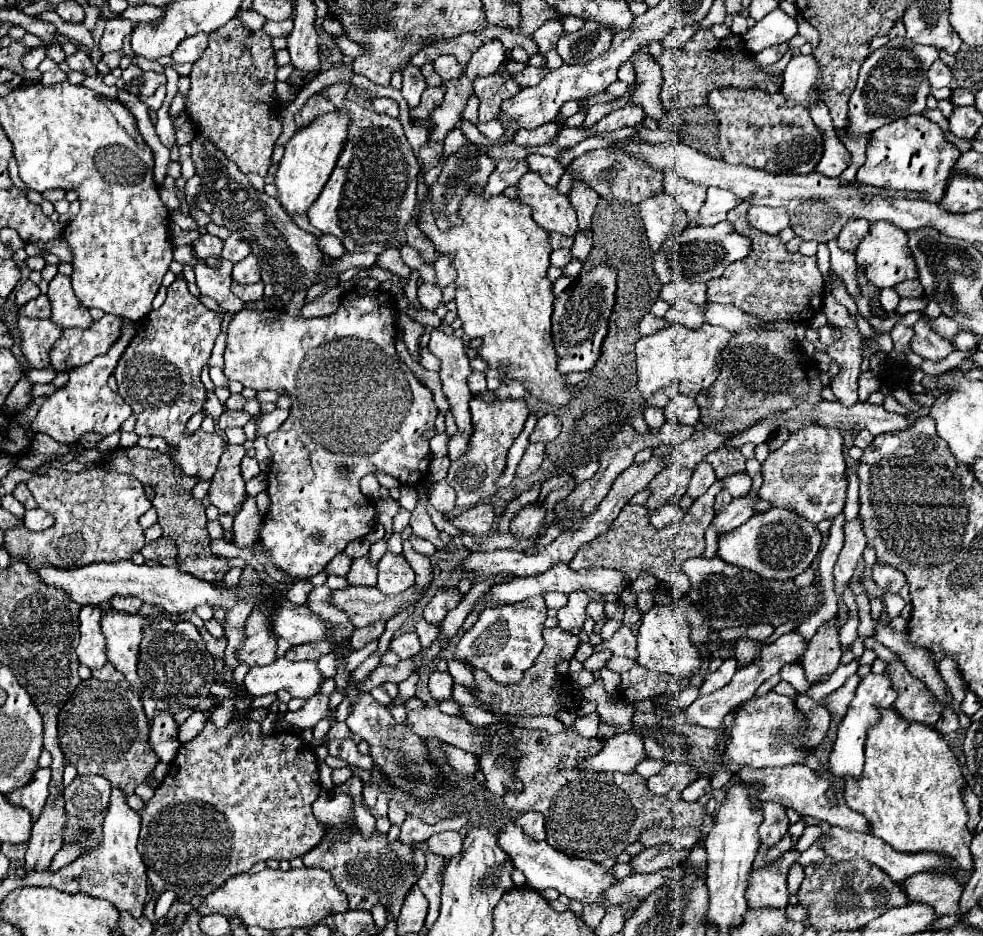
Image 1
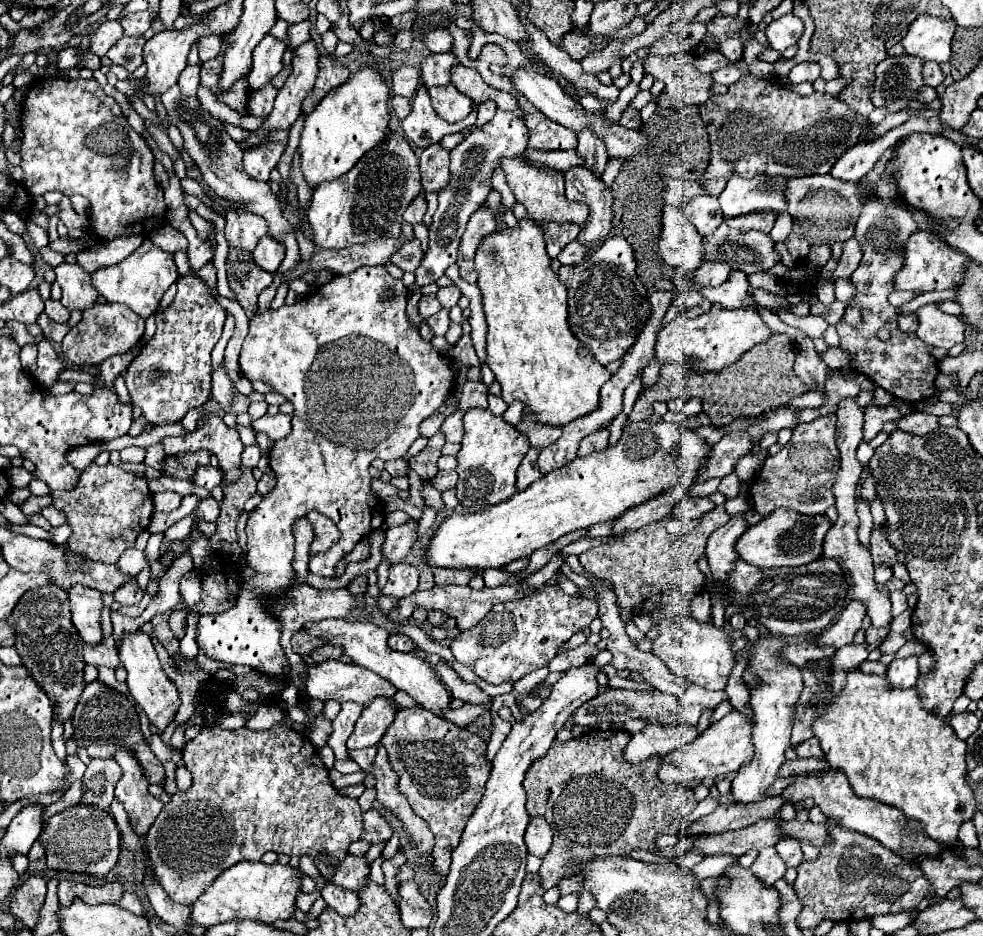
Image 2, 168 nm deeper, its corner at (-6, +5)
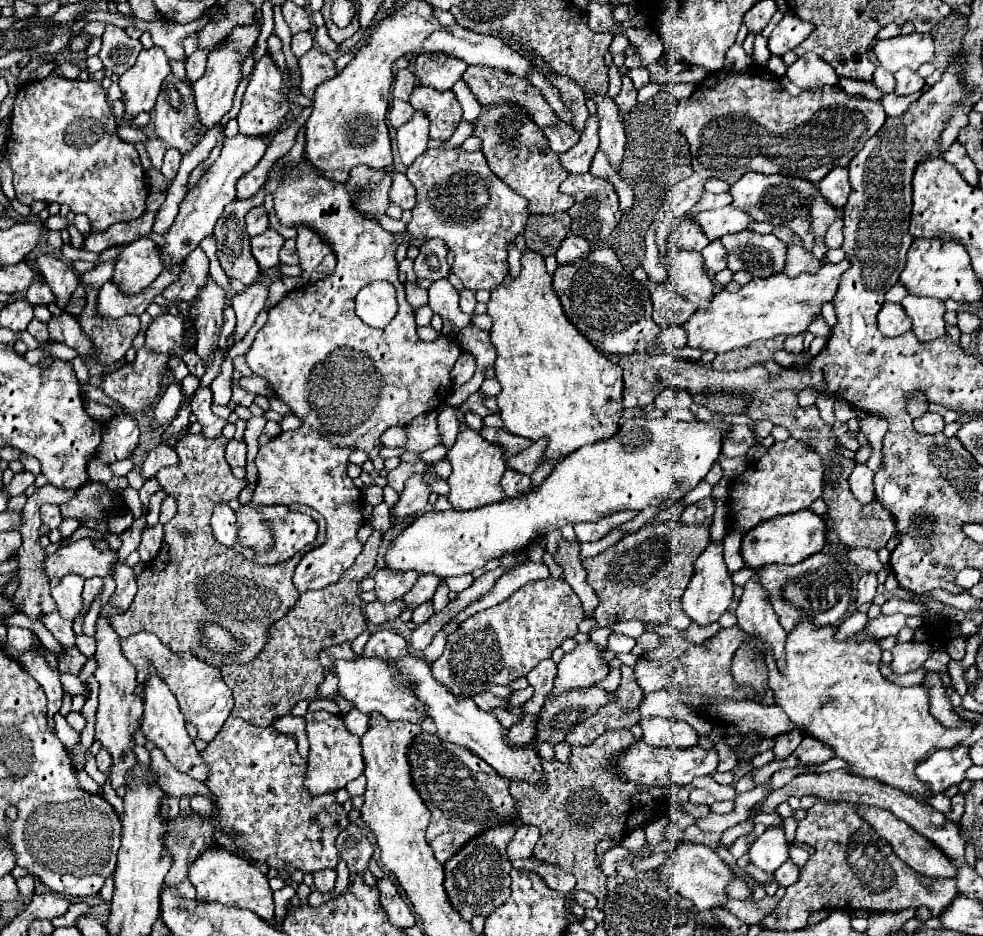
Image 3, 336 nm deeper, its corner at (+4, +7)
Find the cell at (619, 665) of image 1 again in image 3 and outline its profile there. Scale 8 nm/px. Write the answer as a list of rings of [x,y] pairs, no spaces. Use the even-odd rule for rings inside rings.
[[[644,631],[644,633],[636,639],[636,647],[632,649],[632,655],[634,655],[634,657],[644,655],[646,651],[654,649],[654,647],[658,645],[658,641],[662,641],[662,637],[660,637],[660,635],[656,635],[654,631]]]

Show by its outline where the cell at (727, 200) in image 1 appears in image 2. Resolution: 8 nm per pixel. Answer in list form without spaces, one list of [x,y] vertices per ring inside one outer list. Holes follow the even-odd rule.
[[[756,175],[752,179],[732,177],[718,197],[722,215],[726,219],[738,217],[744,213],[782,213],[784,205],[784,177]]]

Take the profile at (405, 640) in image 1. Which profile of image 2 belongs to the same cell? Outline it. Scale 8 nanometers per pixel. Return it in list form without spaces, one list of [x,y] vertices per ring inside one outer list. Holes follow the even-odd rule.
[[[390,635],[388,645],[390,645],[390,649],[402,651],[402,653],[410,653],[410,651],[414,651],[414,649],[416,649],[414,641],[412,641],[410,637],[406,637],[406,635]]]

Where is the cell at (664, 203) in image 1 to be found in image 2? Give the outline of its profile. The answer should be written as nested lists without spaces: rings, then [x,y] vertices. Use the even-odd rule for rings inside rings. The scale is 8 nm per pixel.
[[[664,205],[664,217],[662,217],[662,235],[660,235],[660,255],[662,259],[672,265],[674,269],[682,273],[694,273],[702,265],[702,237],[696,233],[696,229],[690,225],[690,221],[684,217],[684,211],[680,207]]]

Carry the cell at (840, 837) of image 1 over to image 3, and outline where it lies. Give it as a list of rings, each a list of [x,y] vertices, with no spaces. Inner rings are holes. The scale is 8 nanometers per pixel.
[[[788,841],[789,855],[790,858],[796,863],[799,869],[801,869],[808,861],[809,854],[804,849],[795,846],[794,843]]]

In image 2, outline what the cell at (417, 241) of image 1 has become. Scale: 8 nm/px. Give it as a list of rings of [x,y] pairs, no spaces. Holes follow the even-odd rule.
[[[424,193],[416,195],[414,201],[412,201],[412,205],[408,205],[408,209],[406,209],[406,213],[404,213],[404,219],[406,219],[408,223],[412,223],[412,225],[414,225],[414,223],[422,223],[424,213],[426,213],[426,207],[428,207],[426,195],[424,195]]]

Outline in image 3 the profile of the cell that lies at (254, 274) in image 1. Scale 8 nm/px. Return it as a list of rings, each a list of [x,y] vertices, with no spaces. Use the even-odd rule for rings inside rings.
[[[266,229],[266,233],[252,237],[252,255],[260,267],[272,267],[280,263],[280,249],[284,245],[284,237],[274,229]]]

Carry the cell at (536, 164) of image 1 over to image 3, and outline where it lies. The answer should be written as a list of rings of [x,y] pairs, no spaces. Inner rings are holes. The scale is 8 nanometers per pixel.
[[[570,173],[562,181],[560,191],[566,195],[572,195],[576,201],[574,207],[568,209],[568,215],[572,217],[572,233],[574,235],[584,237],[588,243],[602,243],[612,233],[612,229],[618,225],[622,211],[618,205],[618,195],[608,181],[596,179],[590,173],[582,173],[582,175]]]

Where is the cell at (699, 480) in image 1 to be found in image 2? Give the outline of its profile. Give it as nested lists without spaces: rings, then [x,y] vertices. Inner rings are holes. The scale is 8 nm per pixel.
[[[732,433],[724,435],[714,447],[712,447],[712,457],[708,459],[708,465],[700,471],[700,477],[696,483],[702,483],[712,477],[726,477],[728,473],[734,471],[734,465],[744,453],[752,451],[752,439],[748,433]]]

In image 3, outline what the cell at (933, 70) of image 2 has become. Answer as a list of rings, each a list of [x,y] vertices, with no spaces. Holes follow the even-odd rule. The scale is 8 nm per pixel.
[[[904,67],[902,71],[894,73],[894,77],[896,77],[896,93],[898,95],[910,95],[910,93],[922,91],[922,87],[924,87],[924,79],[914,69]]]

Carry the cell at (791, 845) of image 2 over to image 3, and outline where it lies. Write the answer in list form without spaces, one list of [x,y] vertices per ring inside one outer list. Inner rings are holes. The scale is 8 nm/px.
[[[788,859],[786,863],[782,863],[778,867],[778,871],[774,871],[774,877],[776,877],[776,881],[782,887],[788,887],[790,883],[794,883],[798,879],[798,867],[796,867],[796,863],[792,859]]]

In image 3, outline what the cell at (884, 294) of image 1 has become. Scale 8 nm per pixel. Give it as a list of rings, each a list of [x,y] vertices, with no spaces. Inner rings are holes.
[[[896,283],[896,285],[886,293],[886,301],[890,301],[890,303],[900,303],[906,295],[908,295],[908,291],[904,289],[904,285],[902,285],[902,283]]]

